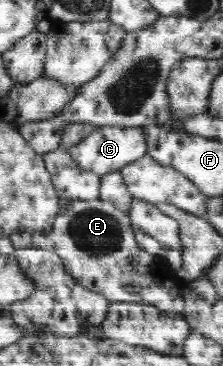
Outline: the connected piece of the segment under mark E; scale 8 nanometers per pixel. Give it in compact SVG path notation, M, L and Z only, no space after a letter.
M101 199L86 200L61 200L59 212L53 227L49 231L31 234L31 245L47 251L55 252L61 256L67 274L83 287L103 295L110 302L145 302L153 304L168 313L182 313L184 299L181 288L173 285L169 280L161 280L158 267L161 258L149 254L137 242L134 226L128 213L117 208L113 203Z

